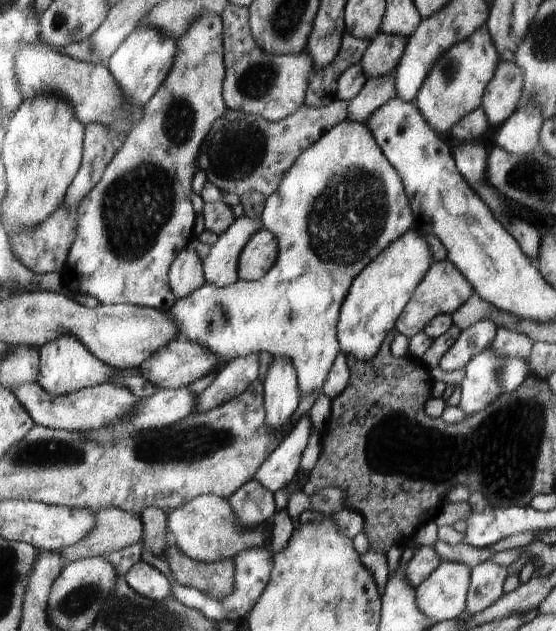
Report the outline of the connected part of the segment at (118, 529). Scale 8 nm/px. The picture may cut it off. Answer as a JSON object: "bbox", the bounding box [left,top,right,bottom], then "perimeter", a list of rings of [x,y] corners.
{"bbox":[63,508,146,564],"perimeter":[[[105,508],[98,515],[98,527],[89,538],[63,550],[70,564],[83,558],[108,558],[116,551],[146,541],[144,519],[121,508]]]}

